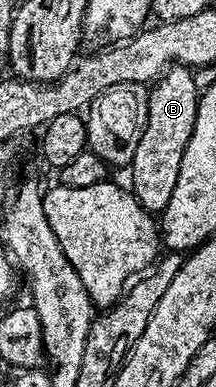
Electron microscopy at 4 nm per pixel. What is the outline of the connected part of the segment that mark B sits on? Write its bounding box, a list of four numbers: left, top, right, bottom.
[128,65,200,213]

